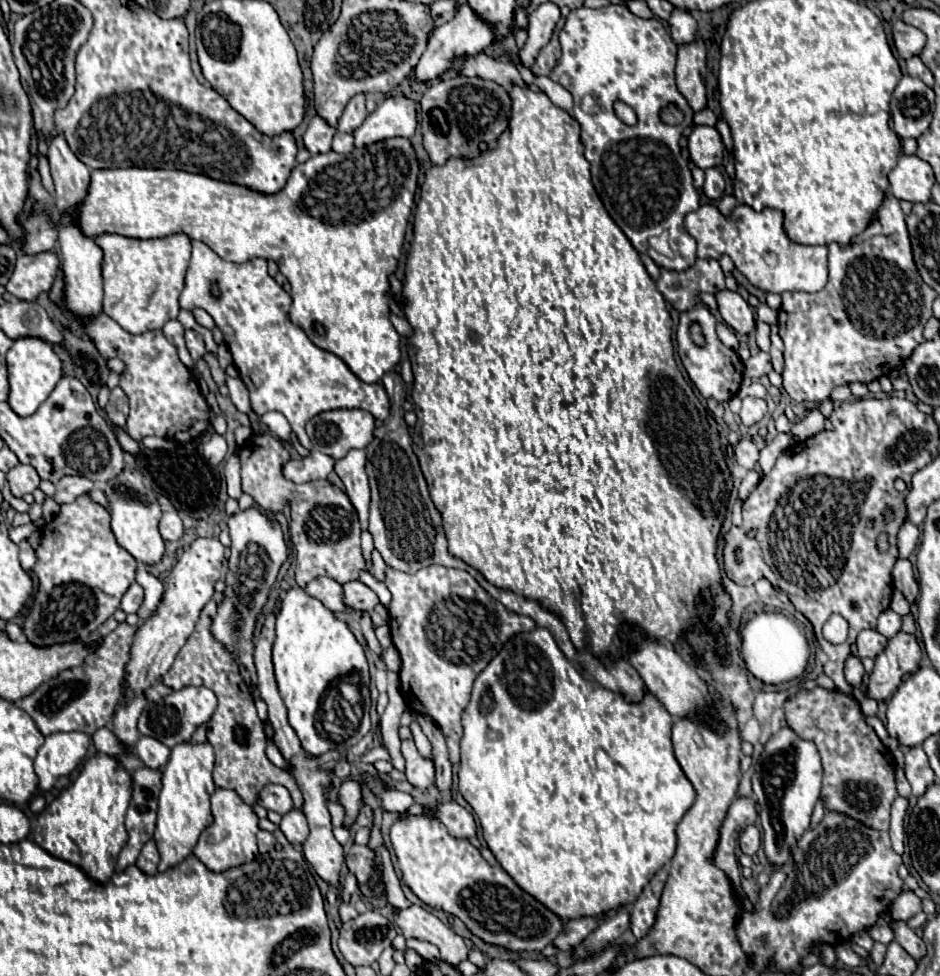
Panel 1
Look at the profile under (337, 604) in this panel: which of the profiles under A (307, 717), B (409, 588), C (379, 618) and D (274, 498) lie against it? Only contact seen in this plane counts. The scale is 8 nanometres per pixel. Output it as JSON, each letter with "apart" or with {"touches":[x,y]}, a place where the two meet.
{"A":{"touches":[317,600]},"B":"apart","C":"apart","D":{"touches":[323,576]}}

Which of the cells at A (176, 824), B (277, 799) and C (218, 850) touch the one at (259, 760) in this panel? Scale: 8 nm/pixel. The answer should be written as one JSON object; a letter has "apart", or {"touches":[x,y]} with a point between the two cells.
{"A":{"touches":[214,758]},"B":{"touches":[283,786]},"C":{"touches":[237,795]}}

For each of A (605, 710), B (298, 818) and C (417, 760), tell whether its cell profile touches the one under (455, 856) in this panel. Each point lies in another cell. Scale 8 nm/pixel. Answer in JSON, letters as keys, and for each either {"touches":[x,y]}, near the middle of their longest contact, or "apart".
{"A":{"touches":[530,894]},"B":"apart","C":"apart"}

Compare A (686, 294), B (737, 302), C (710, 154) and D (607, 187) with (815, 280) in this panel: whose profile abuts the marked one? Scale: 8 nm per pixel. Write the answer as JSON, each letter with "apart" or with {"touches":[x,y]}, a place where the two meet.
{"A":{"touches":[707,258]},"B":"apart","C":"apart","D":{"touches":[687,230]}}

